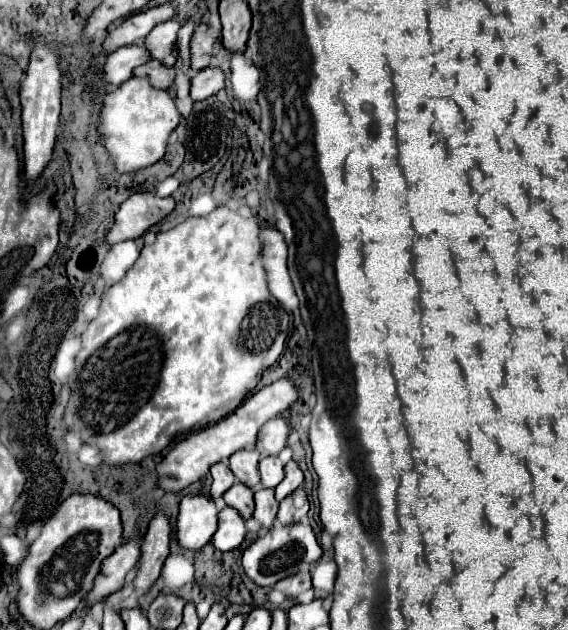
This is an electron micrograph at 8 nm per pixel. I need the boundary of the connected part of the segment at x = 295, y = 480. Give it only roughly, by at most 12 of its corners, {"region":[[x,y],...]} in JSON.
{"region":[[291,460],[285,464],[285,478],[275,488],[281,502],[303,484],[303,472]]}

